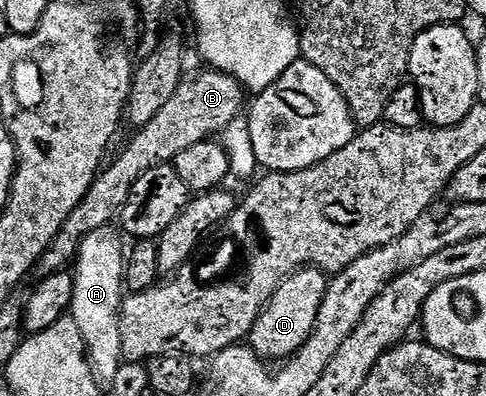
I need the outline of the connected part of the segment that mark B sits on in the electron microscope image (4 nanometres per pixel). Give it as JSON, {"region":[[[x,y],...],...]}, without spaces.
{"region":[[[203,72],[184,76],[177,91],[173,91],[172,97],[169,98],[169,103],[165,103],[165,107],[161,107],[161,111],[157,111],[157,115],[149,119],[149,123],[142,125],[136,132],[139,134],[124,147],[123,154],[100,172],[89,191],[85,191],[85,199],[81,199],[81,203],[73,207],[73,212],[70,213],[69,219],[65,219],[61,231],[57,231],[57,239],[53,239],[45,255],[41,255],[33,270],[36,278],[42,279],[64,272],[79,254],[85,235],[108,228],[118,218],[119,212],[125,207],[125,199],[129,199],[129,191],[133,191],[133,183],[137,183],[137,179],[145,175],[145,171],[172,164],[177,155],[193,147],[193,143],[218,138],[229,127],[229,123],[240,120],[245,109],[243,86],[227,73]]]}

